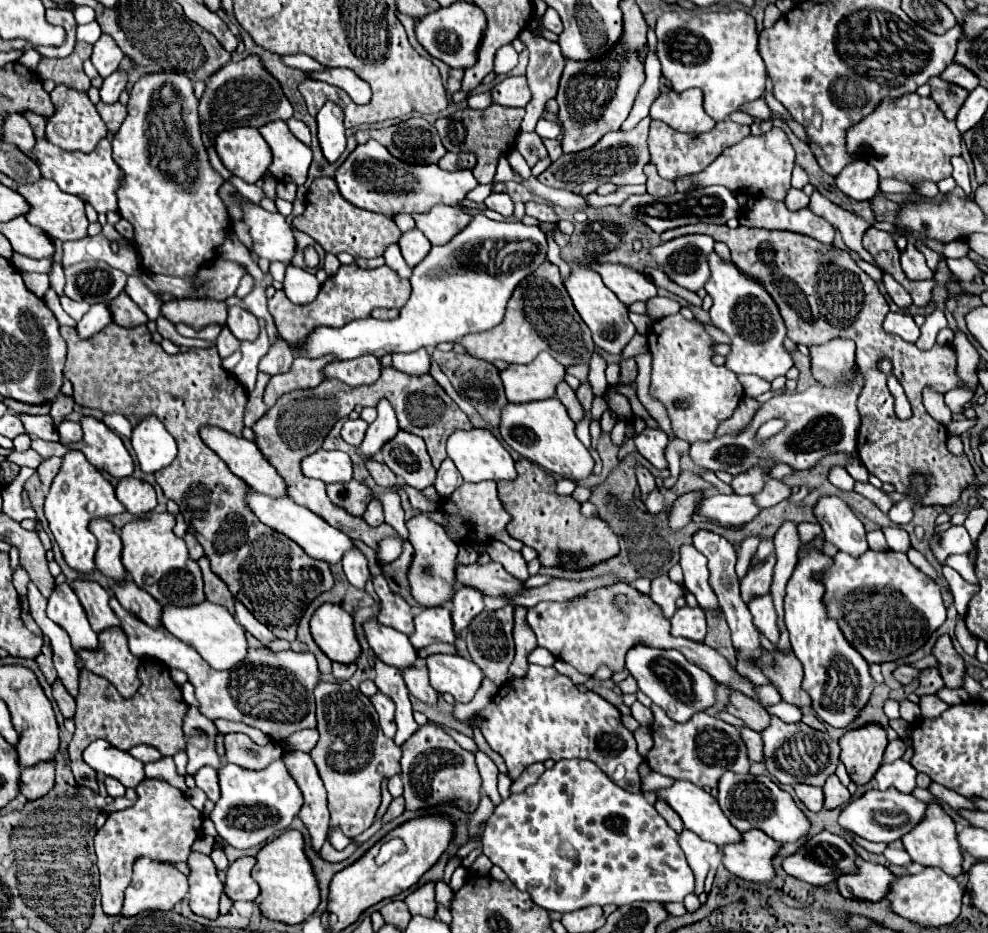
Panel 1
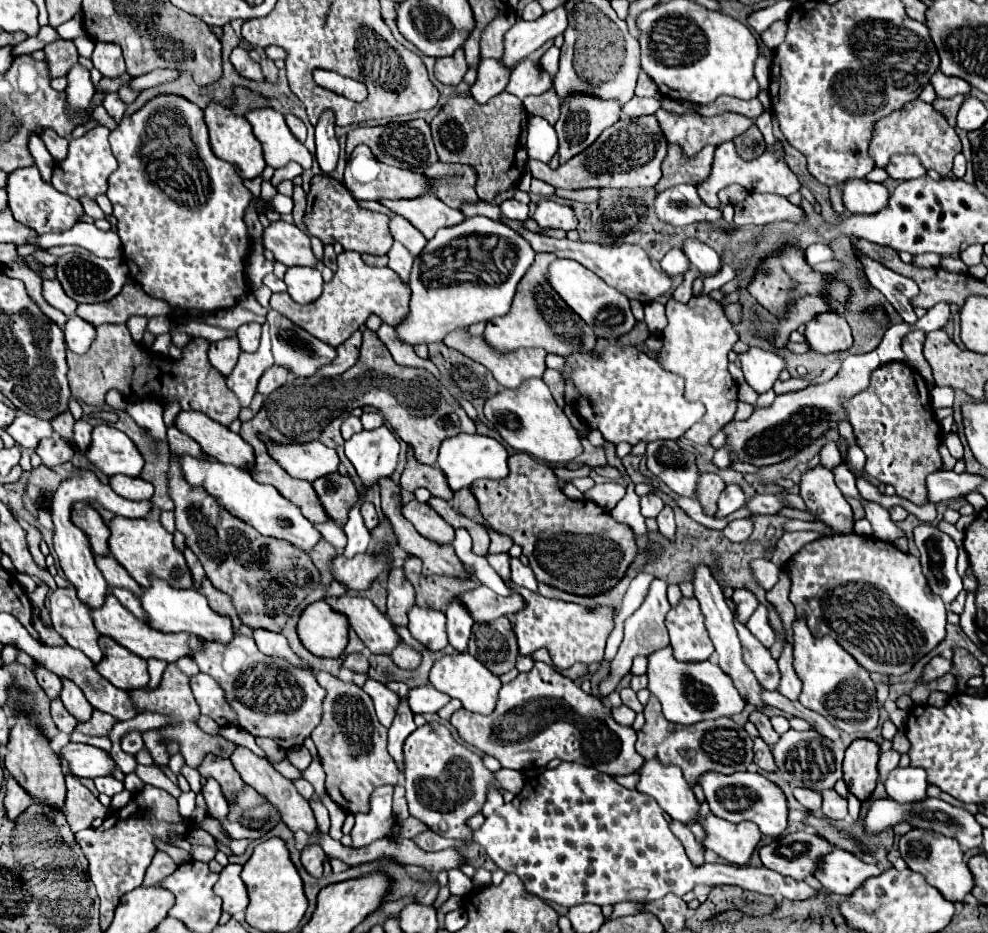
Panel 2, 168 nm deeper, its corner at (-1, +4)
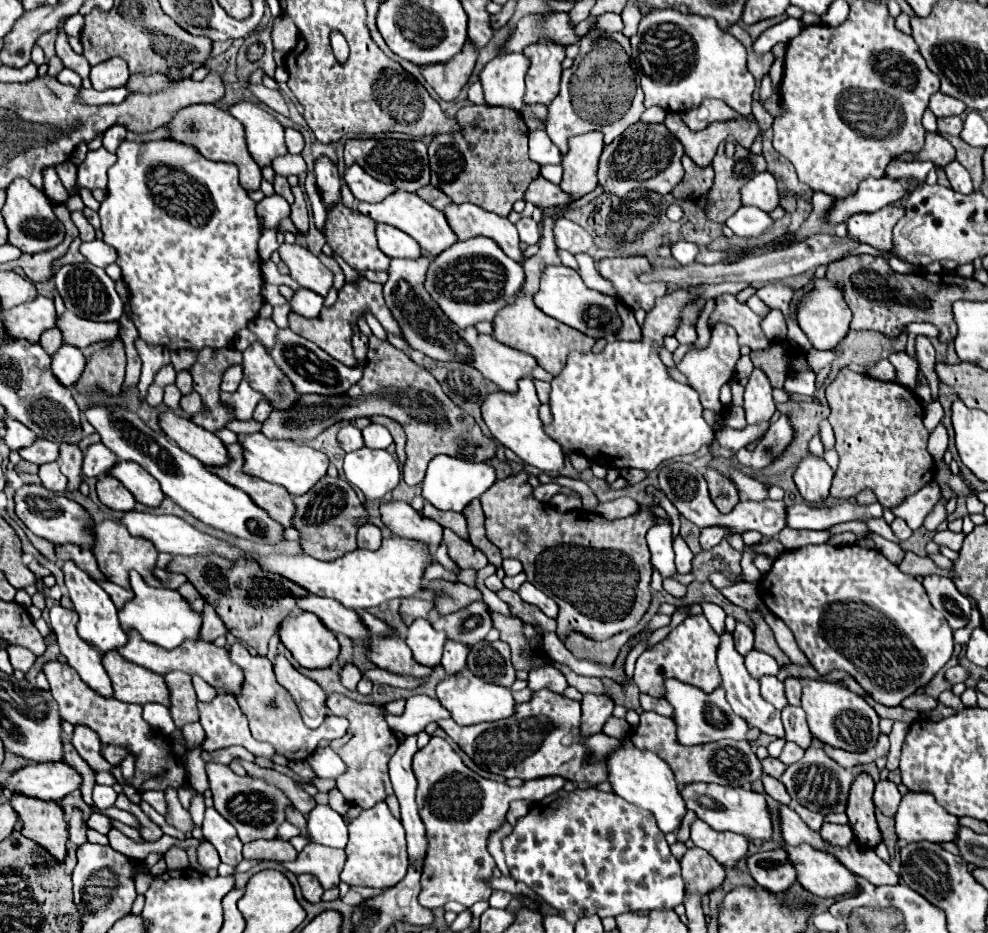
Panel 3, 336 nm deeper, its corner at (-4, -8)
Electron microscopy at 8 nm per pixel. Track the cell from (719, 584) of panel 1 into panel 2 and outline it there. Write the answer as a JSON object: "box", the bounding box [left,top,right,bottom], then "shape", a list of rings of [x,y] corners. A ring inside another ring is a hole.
{"box":[735,622,781,690],"shape":[[[735,622],[735,626],[737,626],[739,638],[741,638],[741,644],[743,644],[745,664],[753,670],[753,674],[757,676],[759,684],[765,690],[777,690],[779,678],[781,678],[777,662],[771,658],[769,650],[757,638],[753,638],[753,634],[747,630],[747,626],[743,626],[739,622]]]}

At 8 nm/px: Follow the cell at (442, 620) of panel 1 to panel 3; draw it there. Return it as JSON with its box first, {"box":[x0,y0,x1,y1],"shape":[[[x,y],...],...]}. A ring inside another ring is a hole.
{"box":[406,618,446,668],"shape":[[[418,618],[408,626],[406,644],[410,646],[414,658],[424,666],[434,668],[440,664],[444,640],[446,640],[444,632],[434,630],[432,624],[424,618]]]}

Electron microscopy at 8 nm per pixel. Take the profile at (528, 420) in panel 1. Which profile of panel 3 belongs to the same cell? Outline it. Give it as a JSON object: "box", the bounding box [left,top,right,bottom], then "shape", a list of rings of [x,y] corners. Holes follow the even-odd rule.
{"box":[482,378,566,472],"shape":[[[524,378],[518,384],[516,394],[506,394],[506,392],[494,392],[484,400],[482,404],[482,418],[490,430],[490,434],[506,448],[510,448],[518,458],[522,458],[524,464],[536,466],[542,472],[560,472],[566,462],[566,452],[562,446],[550,438],[544,430],[544,424],[538,416],[540,410],[540,400],[534,388],[532,378]]]}

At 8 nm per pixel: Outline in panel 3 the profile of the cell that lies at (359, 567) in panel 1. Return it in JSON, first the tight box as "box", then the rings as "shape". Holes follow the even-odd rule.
{"box":[344,446,402,502],"shape":[[[366,446],[346,454],[344,474],[350,484],[362,490],[366,502],[382,500],[402,478],[400,466],[388,450],[370,450]]]}

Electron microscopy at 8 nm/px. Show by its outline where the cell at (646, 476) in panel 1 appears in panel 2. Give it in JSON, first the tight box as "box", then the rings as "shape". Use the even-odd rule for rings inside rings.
{"box":[641,496,663,518],"shape":[[[643,496],[641,498],[641,514],[645,518],[657,518],[659,512],[663,510],[663,500],[659,496]]]}

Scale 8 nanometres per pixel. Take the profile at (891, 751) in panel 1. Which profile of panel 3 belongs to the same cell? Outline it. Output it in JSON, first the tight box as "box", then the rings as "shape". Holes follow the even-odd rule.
{"box":[874,780,900,816],"shape":[[[880,780],[874,790],[874,804],[882,810],[886,816],[894,816],[896,808],[900,804],[900,792],[898,786],[892,780]]]}

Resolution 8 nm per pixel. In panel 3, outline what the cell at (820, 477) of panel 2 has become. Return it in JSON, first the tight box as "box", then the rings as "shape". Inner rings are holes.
{"box":[794,454,834,504],"shape":[[[808,454],[794,472],[794,482],[802,494],[802,498],[810,504],[820,504],[830,496],[830,484],[834,478],[834,470],[822,460]]]}

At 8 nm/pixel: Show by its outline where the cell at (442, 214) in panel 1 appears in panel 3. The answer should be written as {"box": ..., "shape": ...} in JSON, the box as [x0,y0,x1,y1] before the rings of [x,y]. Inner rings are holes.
{"box":[358,190,458,256],"shape":[[[398,190],[394,192],[392,196],[388,196],[388,200],[382,200],[382,202],[376,202],[376,204],[368,204],[368,202],[360,202],[358,204],[358,210],[376,220],[376,222],[384,222],[384,224],[390,224],[390,226],[396,226],[400,228],[402,232],[410,234],[422,250],[430,252],[432,256],[440,254],[444,248],[452,246],[458,238],[456,238],[456,232],[452,232],[452,228],[448,226],[448,220],[444,218],[444,212],[432,208],[428,202],[424,202],[418,194],[410,194],[410,192],[404,192],[404,190]]]}

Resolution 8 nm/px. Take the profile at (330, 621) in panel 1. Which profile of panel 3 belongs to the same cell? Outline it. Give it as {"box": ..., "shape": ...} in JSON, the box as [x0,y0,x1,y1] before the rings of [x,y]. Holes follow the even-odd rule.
{"box":[280,612,340,668],"shape":[[[310,612],[288,616],[280,624],[280,640],[304,668],[328,668],[340,654],[336,634]]]}

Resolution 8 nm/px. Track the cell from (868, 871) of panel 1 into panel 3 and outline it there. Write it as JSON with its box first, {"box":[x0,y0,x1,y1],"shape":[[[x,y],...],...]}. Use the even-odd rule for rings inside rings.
{"box":[786,846,860,898],"shape":[[[786,846],[792,864],[798,870],[798,884],[820,898],[838,898],[860,892],[860,878],[852,874],[832,854],[802,846]]]}

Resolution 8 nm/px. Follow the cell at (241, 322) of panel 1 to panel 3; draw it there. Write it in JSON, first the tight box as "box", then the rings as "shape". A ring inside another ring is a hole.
{"box":[244,342,298,408],"shape":[[[252,342],[244,352],[244,376],[252,384],[252,388],[264,392],[264,396],[272,402],[274,408],[290,408],[298,400],[290,380],[280,372],[274,364],[272,356],[260,342]]]}

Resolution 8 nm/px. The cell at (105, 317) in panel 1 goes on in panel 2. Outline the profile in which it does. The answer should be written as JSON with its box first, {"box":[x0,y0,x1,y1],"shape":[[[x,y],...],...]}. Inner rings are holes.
{"box":[63,316,95,354],"shape":[[[71,316],[63,328],[63,334],[65,334],[65,346],[67,350],[75,352],[75,354],[85,354],[95,338],[95,328],[77,318],[77,316]]]}

